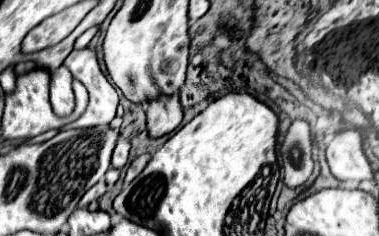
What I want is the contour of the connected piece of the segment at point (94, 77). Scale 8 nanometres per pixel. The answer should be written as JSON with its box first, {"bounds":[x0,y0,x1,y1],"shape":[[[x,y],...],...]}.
{"bounds":[65,50,119,128],"shape":[[[73,50],[65,66],[71,70],[73,78],[79,80],[89,92],[89,106],[81,118],[67,124],[65,128],[95,128],[107,126],[115,118],[115,110],[119,106],[119,94],[115,86],[105,78],[99,68],[97,56],[93,50]]]}

